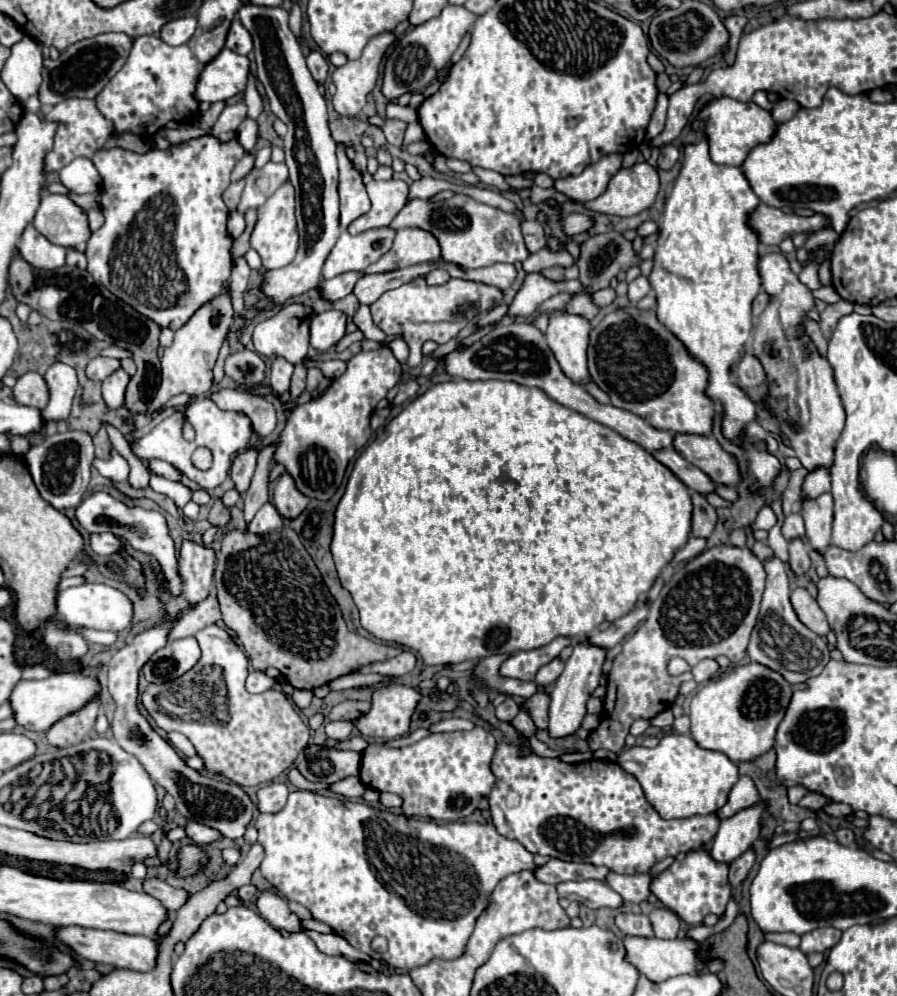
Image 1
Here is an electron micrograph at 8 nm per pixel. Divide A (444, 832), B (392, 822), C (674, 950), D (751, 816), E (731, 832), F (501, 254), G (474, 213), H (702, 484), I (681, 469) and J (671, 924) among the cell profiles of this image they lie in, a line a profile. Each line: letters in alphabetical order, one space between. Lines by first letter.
A B
C
D E
F G
H I
J

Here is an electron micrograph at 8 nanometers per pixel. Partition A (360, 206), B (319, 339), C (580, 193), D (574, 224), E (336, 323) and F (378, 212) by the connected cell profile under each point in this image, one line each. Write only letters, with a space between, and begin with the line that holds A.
A
B E
C
D
F

